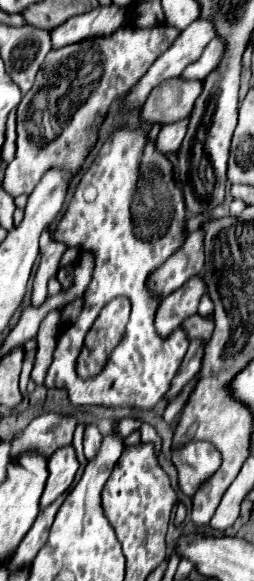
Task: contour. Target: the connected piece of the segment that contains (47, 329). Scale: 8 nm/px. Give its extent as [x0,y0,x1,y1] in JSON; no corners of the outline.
[32,310,60,386]

